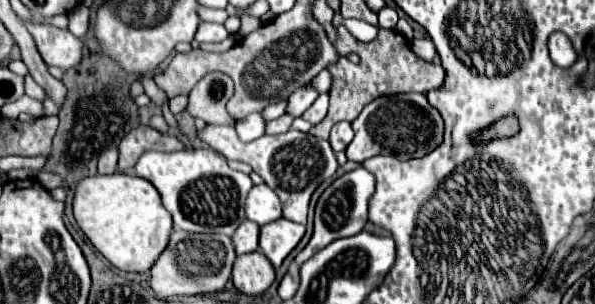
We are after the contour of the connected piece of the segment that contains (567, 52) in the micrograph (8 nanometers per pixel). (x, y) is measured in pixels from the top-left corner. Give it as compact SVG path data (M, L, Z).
M561 32L551 34L549 52L551 52L551 60L561 68L567 68L569 64L573 64L577 60L577 56L573 52L573 46L571 46L571 40Z

